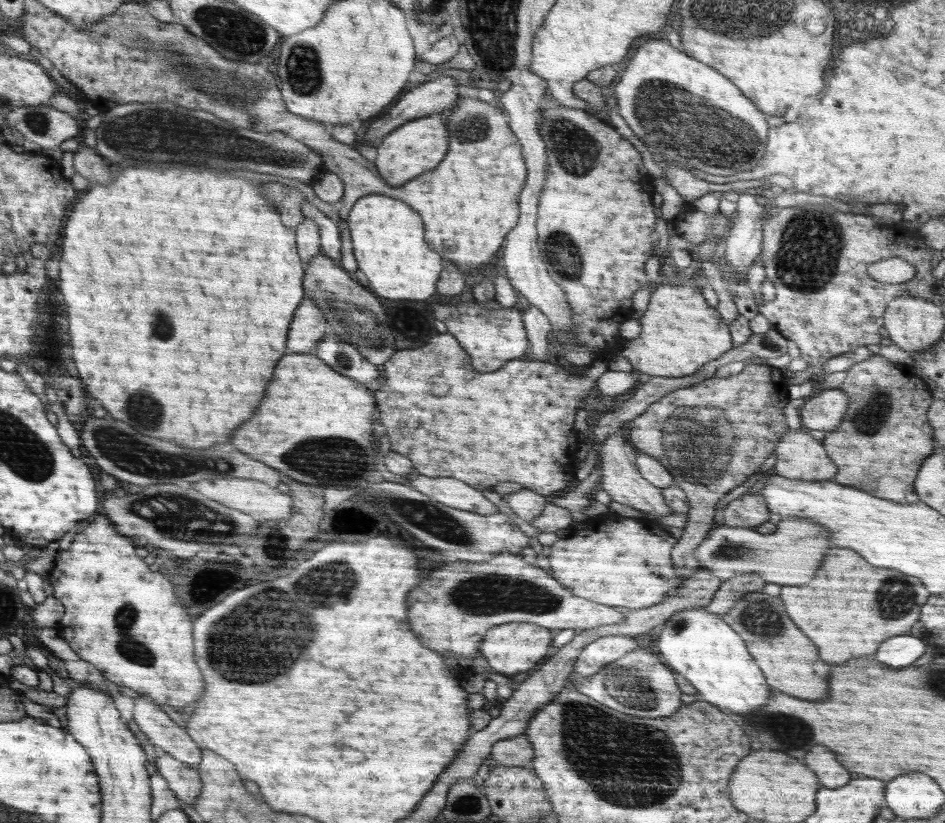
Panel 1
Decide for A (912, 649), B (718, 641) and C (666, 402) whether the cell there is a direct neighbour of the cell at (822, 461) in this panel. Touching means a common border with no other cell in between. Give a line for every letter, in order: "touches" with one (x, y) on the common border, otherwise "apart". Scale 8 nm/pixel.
A: apart
B: apart
C: touches (778, 440)

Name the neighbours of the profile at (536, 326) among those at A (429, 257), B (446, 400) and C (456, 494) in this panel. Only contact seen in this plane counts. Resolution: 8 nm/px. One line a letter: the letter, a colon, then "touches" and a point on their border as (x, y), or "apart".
A: apart
B: touches (537, 360)
C: apart

